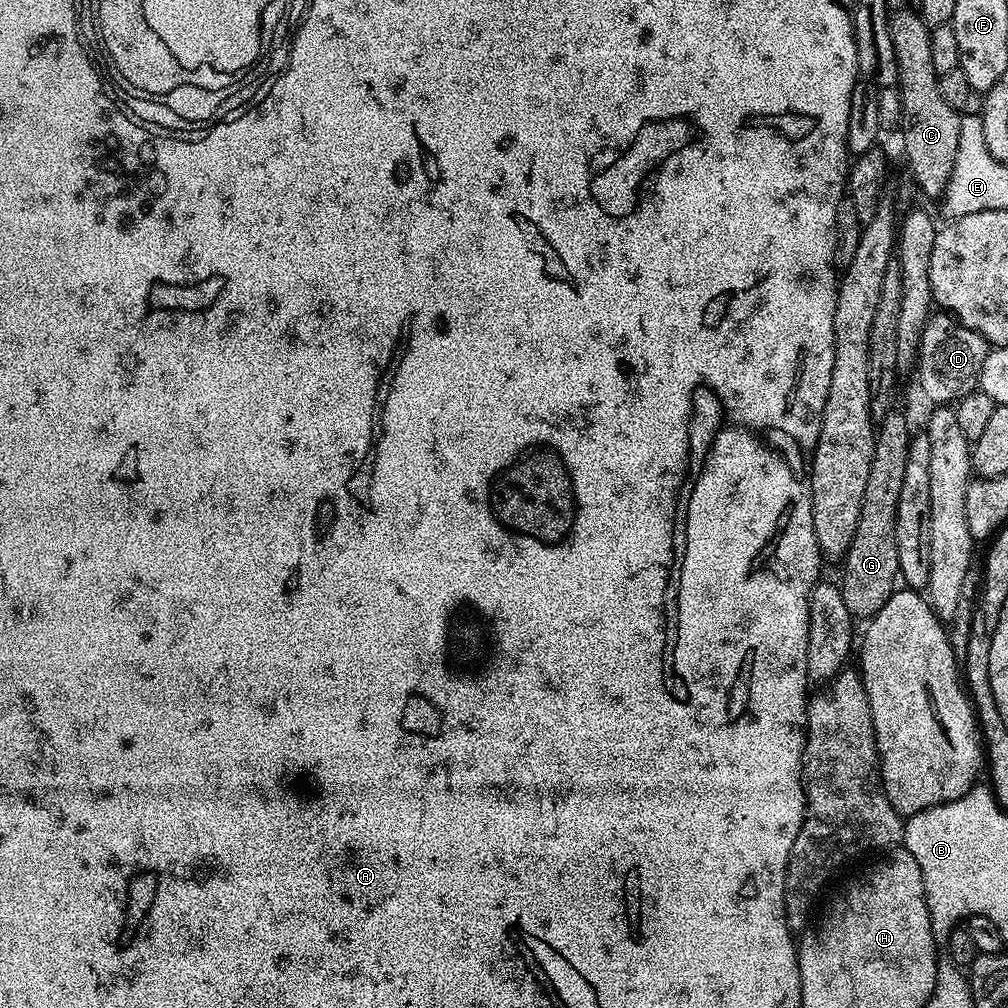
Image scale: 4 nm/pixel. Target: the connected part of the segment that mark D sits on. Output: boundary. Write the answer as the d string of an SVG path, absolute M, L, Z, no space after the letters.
M951 314L929 315L926 326L920 335L920 345L916 355L914 373L920 379L920 388L924 396L936 406L948 406L960 400L966 394L977 391L982 362L986 362L986 354L990 351L987 340L974 330L961 324Z

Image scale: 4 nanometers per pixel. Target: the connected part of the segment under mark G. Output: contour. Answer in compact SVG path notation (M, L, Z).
M893 408L877 425L874 455L870 473L866 480L862 511L854 542L844 559L844 574L840 578L840 593L846 610L853 619L868 620L889 601L896 591L894 582L899 579L897 548L897 510L899 495L902 494L903 475L909 457L909 442L912 430L907 418Z

